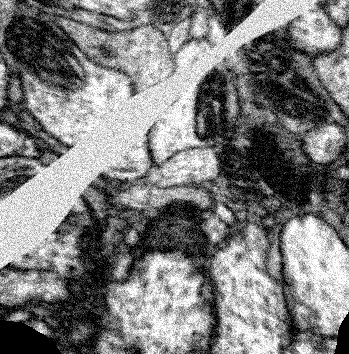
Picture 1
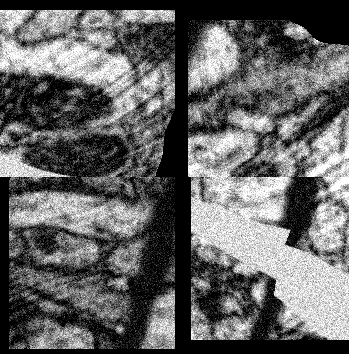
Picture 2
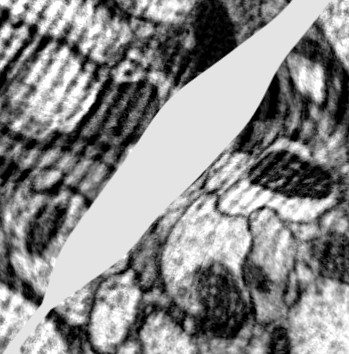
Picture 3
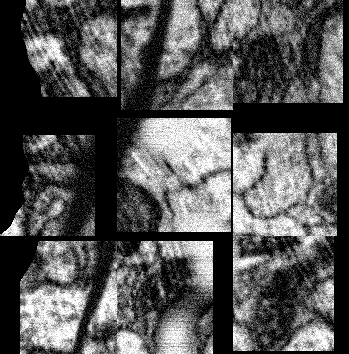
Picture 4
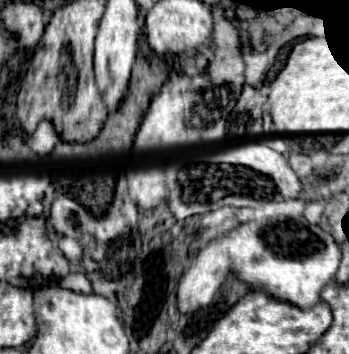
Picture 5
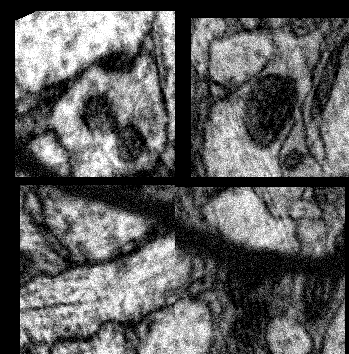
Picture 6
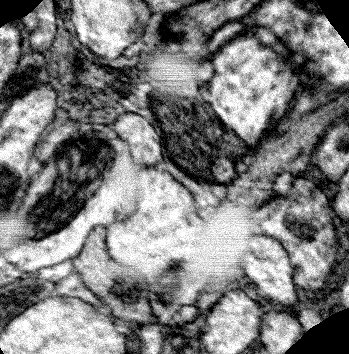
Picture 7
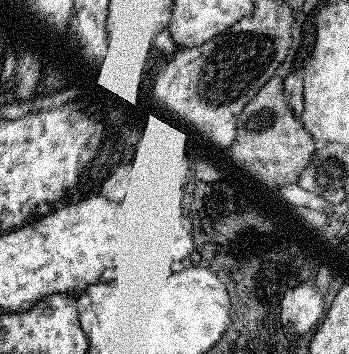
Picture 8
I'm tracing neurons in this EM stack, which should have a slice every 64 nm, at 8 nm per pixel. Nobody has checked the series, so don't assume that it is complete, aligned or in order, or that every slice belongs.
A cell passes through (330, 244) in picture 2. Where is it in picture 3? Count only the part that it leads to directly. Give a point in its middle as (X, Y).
(227, 169)

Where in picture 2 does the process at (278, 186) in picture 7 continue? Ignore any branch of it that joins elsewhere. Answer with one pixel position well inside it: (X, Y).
(119, 284)

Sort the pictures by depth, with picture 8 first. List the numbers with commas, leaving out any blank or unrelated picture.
8, 6, 1, 4, 3, 5, 7, 2

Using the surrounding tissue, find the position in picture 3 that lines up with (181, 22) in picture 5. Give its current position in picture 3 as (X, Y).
(170, 349)

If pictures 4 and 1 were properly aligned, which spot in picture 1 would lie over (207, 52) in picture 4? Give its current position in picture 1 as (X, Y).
(12, 117)

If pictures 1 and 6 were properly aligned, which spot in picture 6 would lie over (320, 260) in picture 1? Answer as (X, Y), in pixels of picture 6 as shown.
(175, 342)

